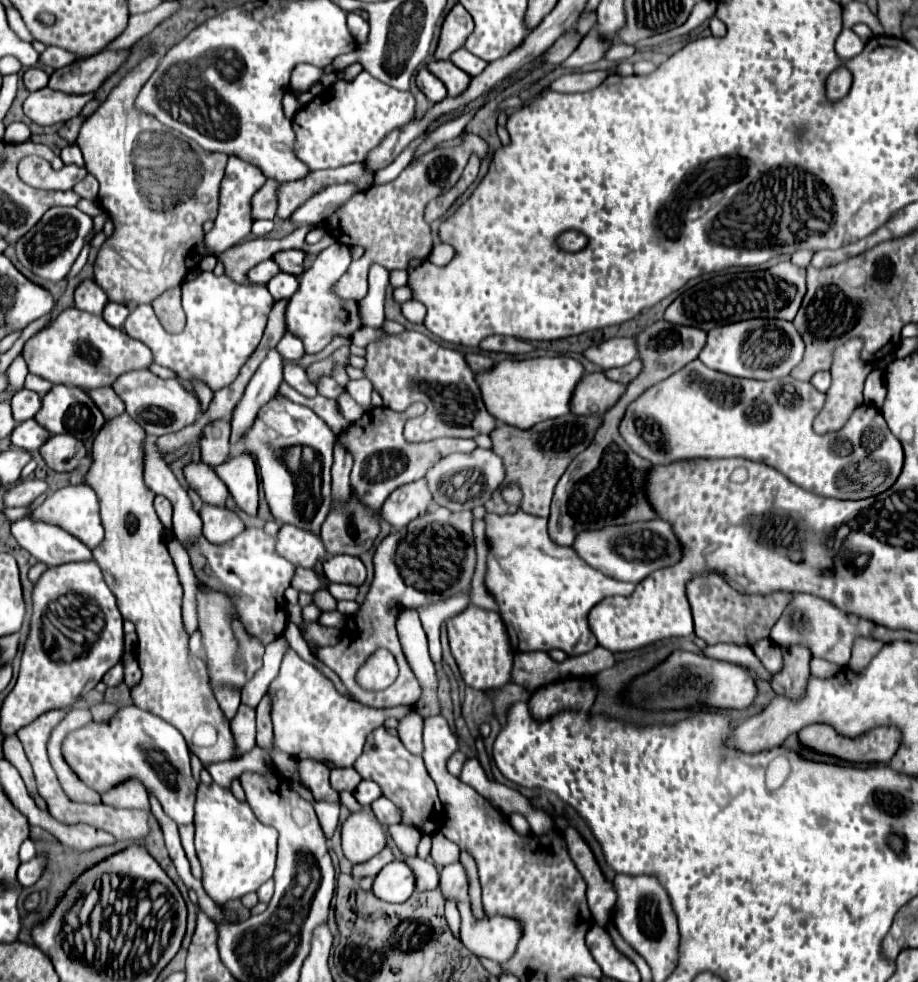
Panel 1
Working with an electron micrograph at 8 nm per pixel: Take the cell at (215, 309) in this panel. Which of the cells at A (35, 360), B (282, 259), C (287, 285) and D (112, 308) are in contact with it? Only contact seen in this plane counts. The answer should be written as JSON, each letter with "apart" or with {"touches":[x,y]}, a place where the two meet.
{"A":{"touches":[140,341]},"B":"apart","C":{"touches":[270,293]},"D":{"touches":[127,317]}}

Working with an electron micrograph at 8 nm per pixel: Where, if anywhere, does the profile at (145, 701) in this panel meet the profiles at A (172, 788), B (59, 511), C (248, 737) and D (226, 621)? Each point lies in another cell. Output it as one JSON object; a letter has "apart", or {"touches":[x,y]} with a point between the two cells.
{"A":{"touches":[165,721]},"B":{"touches":[98,511]},"C":{"touches":[232,739]},"D":{"touches":[206,667]}}

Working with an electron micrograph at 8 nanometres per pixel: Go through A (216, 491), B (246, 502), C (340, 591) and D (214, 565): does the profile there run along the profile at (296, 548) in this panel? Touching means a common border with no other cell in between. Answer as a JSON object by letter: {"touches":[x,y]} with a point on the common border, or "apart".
{"A":"apart","B":"apart","C":"apart","D":{"touches":[281,555]}}

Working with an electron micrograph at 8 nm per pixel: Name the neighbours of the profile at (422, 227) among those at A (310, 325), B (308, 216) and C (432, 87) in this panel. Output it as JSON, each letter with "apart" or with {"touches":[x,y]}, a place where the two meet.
{"A":{"touches":[335,283]},"B":{"touches":[342,204]},"C":"apart"}

